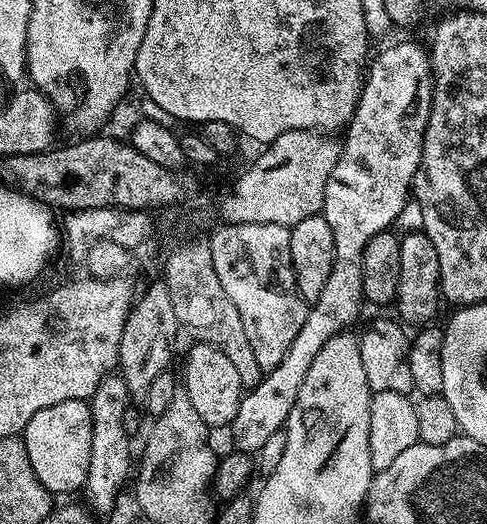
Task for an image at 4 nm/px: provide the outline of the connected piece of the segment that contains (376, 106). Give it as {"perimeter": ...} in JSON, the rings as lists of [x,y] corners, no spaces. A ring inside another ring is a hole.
{"perimeter":[[[394,44],[384,49],[375,60],[373,57],[369,61],[364,72],[358,109],[344,130],[346,141],[341,141],[338,161],[328,178],[328,186],[324,186],[324,206],[320,214],[328,226],[332,226],[332,274],[328,274],[328,283],[320,293],[320,298],[309,305],[304,326],[300,326],[300,334],[293,339],[292,346],[288,346],[284,358],[280,358],[278,365],[263,375],[256,387],[243,395],[240,410],[236,410],[236,418],[228,426],[228,432],[234,435],[233,447],[237,451],[257,453],[272,434],[285,429],[288,414],[296,402],[296,394],[300,394],[300,382],[304,382],[304,374],[308,366],[312,366],[312,358],[320,352],[320,346],[324,346],[329,336],[347,329],[361,314],[364,305],[364,246],[368,246],[376,234],[387,231],[411,199],[414,175],[422,161],[424,134],[433,97],[434,67],[430,65],[430,53],[425,47],[421,48],[418,44]]]}

